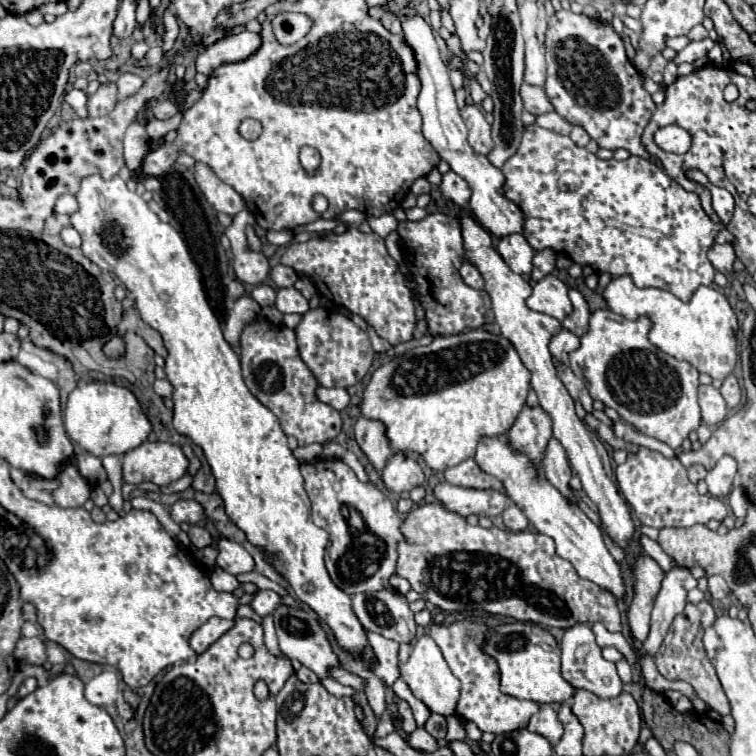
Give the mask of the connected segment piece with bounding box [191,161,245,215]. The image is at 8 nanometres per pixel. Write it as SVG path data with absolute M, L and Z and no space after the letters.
M197 161L195 167L191 169L193 175L195 175L195 181L197 185L201 187L205 199L217 209L217 211L223 211L227 215L235 215L239 211L245 209L245 201L243 197L231 189L229 185L225 185L209 165Z

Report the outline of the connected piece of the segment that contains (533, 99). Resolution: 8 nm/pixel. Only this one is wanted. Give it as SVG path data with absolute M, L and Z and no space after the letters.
M523 83L523 87L521 87L521 99L523 99L525 109L529 113L533 113L533 115L543 115L543 113L555 111L543 87L535 87L535 85Z

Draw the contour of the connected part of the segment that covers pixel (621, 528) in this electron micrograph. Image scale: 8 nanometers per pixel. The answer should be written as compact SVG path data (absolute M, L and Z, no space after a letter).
M463 217L461 225L463 225L463 239L465 239L465 245L467 245L465 259L471 261L479 269L479 273L483 275L485 291L489 293L491 303L493 303L495 321L499 323L501 333L515 345L523 365L531 371L531 387L537 393L541 407L547 411L547 415L553 421L553 437L563 445L573 471L579 475L579 479L583 483L583 491L597 505L601 527L605 529L605 533L611 537L611 541L617 547L627 549L629 543L635 541L637 527L631 519L631 511L627 507L625 497L619 493L619 489L613 481L611 457L609 457L603 441L597 437L597 433L587 429L587 425L575 415L573 399L567 393L567 389L563 387L563 383L559 381L557 369L553 365L553 357L549 353L549 341L561 331L561 323L557 319L549 317L549 315L531 311L527 307L527 299L533 293L531 285L521 275L511 273L511 269L507 269L505 261L491 247L491 235L481 225L477 225L469 217Z

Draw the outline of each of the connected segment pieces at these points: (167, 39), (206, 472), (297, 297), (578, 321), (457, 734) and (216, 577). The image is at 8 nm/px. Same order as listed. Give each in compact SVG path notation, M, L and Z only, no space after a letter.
M167 7L167 11L163 13L163 51L173 51L175 39L179 35L179 27L177 27L175 15L169 9L171 7Z
M201 459L201 461L203 461L203 467L197 471L197 475L193 479L193 489L213 493L215 491L215 477L213 477L213 473L209 469L209 463L205 459Z
M285 287L277 291L277 301L275 307L281 313L307 313L309 311L309 303L307 299L295 289L295 287Z
M569 289L569 299L573 303L573 313L567 315L567 319L563 321L563 329L567 329L567 331L575 333L577 337L581 337L589 329L591 311L589 311L587 301L583 299L583 295L577 289Z
M447 715L445 717L447 719L447 741L455 741L455 739L459 739L459 741L463 741L463 731L465 731L465 727L463 727L463 723L459 721L459 717L455 717L455 715Z
M215 567L215 569L211 571L211 583L213 583L213 587L215 587L217 591L229 591L229 593L241 587L241 583L237 581L237 577L225 573L225 571L219 569L219 567Z

